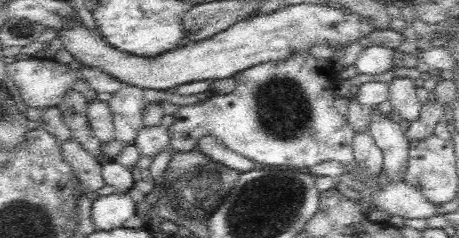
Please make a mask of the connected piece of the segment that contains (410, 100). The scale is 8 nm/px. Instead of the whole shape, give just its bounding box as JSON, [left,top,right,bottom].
[388,78,422,122]

